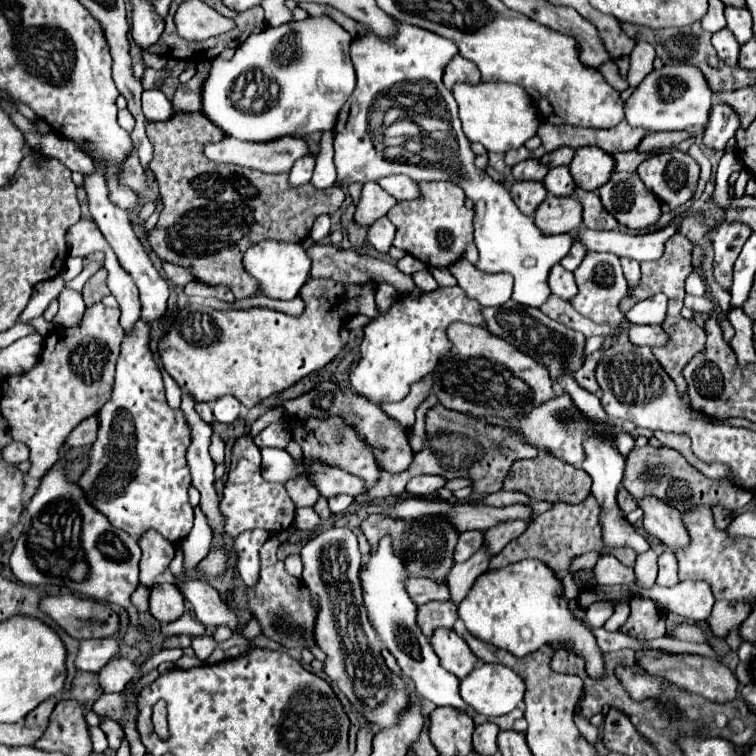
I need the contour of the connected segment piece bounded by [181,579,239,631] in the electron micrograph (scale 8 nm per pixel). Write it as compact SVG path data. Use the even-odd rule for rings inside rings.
M185 579L181 591L191 601L195 617L203 625L215 625L215 627L225 625L231 631L237 629L239 621L237 621L235 609L223 603L219 593L211 585L207 585L203 579Z

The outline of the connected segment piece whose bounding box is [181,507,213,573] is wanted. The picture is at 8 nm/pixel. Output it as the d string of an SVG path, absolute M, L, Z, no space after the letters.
M195 507L195 525L191 535L181 541L181 551L183 551L183 567L187 573L191 573L197 563L209 553L209 545L213 539L213 531L207 525L207 517L203 515L201 507Z

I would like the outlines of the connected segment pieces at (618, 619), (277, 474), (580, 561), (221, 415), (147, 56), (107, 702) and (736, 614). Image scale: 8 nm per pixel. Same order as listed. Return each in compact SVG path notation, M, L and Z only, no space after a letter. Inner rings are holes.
M617 603L615 613L605 623L605 629L607 631L617 631L627 621L627 617L629 617L629 603Z
M265 447L261 449L263 463L261 463L261 473L267 481L275 483L287 483L289 479L297 477L303 471L303 465L295 465L291 455L285 449L273 449Z
M589 552L577 557L571 565L571 571L581 571L581 569L593 569L593 563L597 561L599 554L597 552Z
M233 395L219 397L211 407L213 407L215 421L219 421L219 423L233 423L241 415L241 403Z
M143 51L143 63L145 63L145 67L151 67L151 69L163 69L165 67L165 63L167 63L167 59L165 57L161 57L161 55L155 55L155 53L149 53L149 51Z
M103 693L93 703L93 711L99 717L111 717L117 723L121 723L121 707L125 707L125 699L121 699L121 693Z
M717 601L711 615L707 617L707 625L715 637L725 639L733 629L739 629L739 625L747 619L749 613L751 613L751 605L747 603Z

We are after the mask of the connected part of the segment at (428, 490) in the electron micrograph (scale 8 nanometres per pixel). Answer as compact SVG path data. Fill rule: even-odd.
M423 475L423 477L413 477L409 483L407 483L407 491L413 493L413 495L431 495L435 493L437 489L441 489L445 485L445 479L439 477L439 475Z

